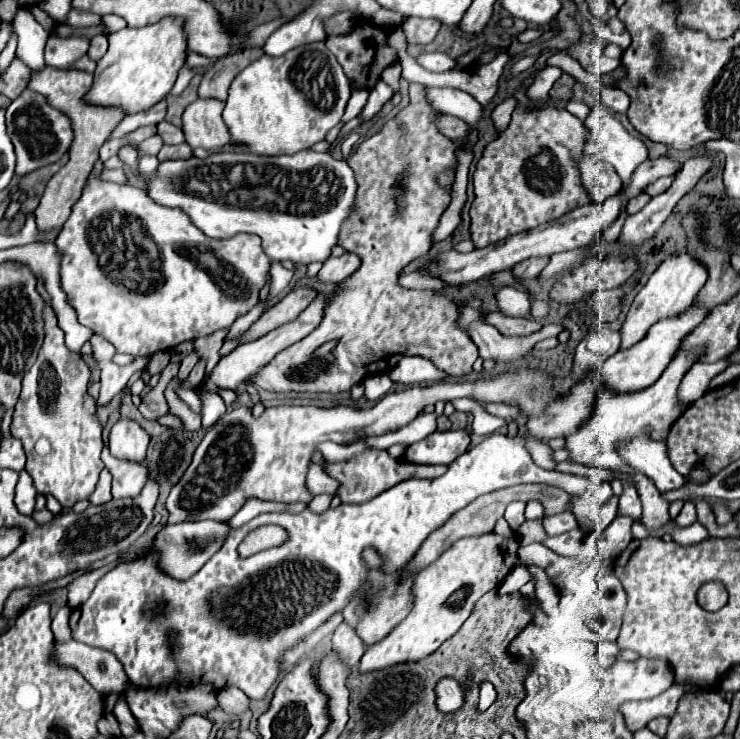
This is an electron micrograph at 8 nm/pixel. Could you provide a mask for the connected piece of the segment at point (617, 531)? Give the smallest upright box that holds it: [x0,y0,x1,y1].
[599,516,633,560]

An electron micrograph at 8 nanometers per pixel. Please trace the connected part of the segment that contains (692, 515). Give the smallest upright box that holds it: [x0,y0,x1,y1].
[675,500,697,526]

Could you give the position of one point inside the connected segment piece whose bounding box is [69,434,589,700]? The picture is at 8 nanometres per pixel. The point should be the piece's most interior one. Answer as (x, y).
(236, 617)

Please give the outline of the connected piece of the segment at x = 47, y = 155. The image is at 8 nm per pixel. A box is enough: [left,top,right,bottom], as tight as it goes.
[5,90,73,176]

